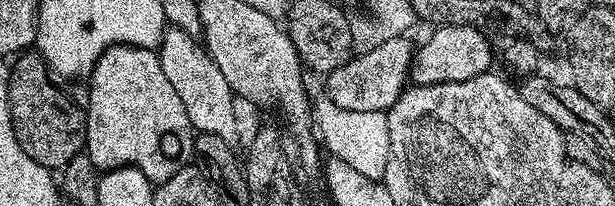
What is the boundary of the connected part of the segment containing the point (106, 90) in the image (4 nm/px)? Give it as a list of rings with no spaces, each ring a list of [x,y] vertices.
[[[115,45],[103,52],[90,74],[91,94],[85,100],[87,143],[85,153],[98,170],[110,171],[130,167],[139,169],[152,183],[168,181],[188,164],[197,137],[185,113],[180,96],[173,91],[168,76],[162,70],[160,54],[136,45]]]

